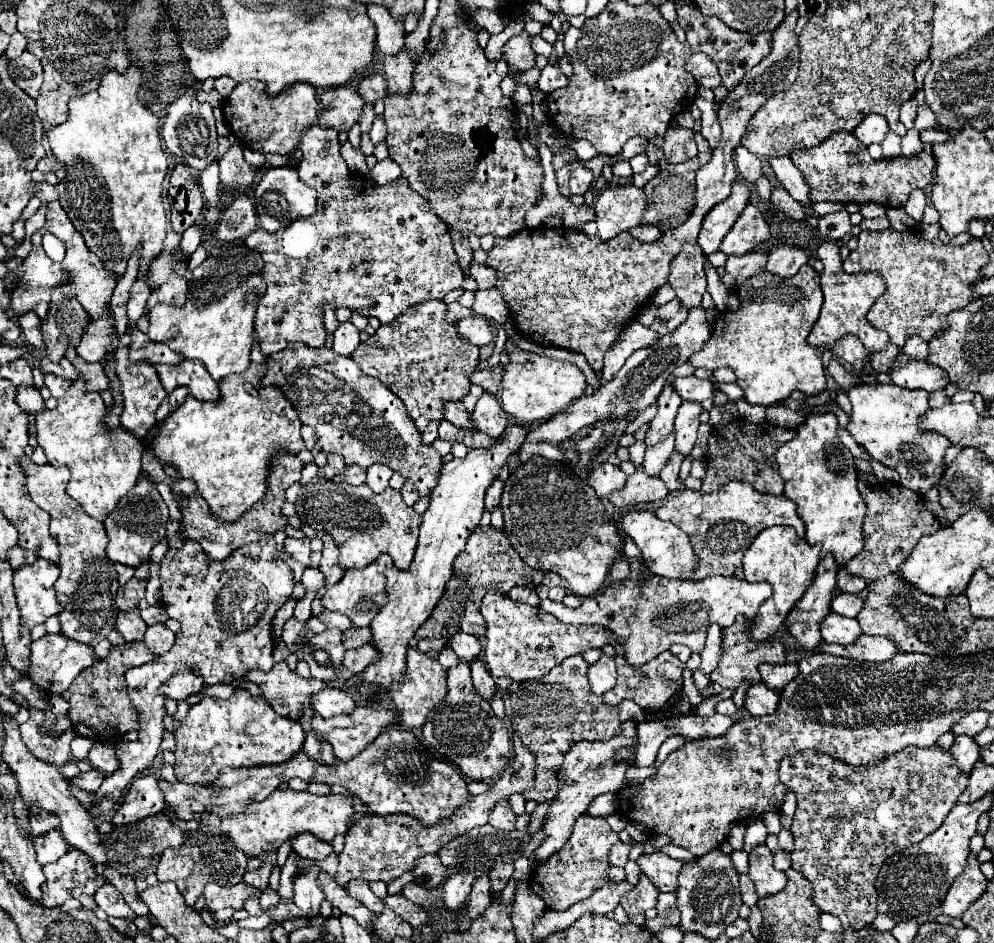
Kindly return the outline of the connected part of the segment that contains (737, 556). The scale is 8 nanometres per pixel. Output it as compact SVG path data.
M730 481L712 493L702 491L680 491L678 495L666 497L664 505L656 511L664 521L678 525L692 541L696 555L700 557L700 567L694 571L692 579L706 579L712 575L734 575L736 567L742 565L742 555L754 541L754 537L772 525L790 525L800 537L804 537L804 523L796 515L796 503L784 495L766 495L754 491L748 483Z

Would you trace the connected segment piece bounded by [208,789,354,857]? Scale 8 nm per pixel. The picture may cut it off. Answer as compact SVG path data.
M276 789L264 801L252 801L244 813L232 817L210 817L208 825L216 827L222 835L228 835L240 851L248 857L260 857L264 853L276 851L282 843L290 841L296 835L310 833L320 841L330 843L336 835L346 835L350 829L352 817L352 797L344 795L326 795L318 797L308 791L294 791L294 789Z

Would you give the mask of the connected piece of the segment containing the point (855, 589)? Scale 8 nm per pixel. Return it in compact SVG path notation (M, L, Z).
M840 569L838 575L836 575L836 581L838 581L838 587L844 591L844 593L860 593L862 589L866 589L868 581L866 579L860 579L856 575L852 575L848 569Z

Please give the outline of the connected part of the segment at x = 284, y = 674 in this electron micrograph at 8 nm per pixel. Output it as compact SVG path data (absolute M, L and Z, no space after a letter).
M284 661L276 663L268 673L248 671L246 679L256 683L264 691L264 699L274 707L278 715L298 721L306 731L306 735L312 735L310 695L320 691L312 683L322 683L322 681L298 677L294 671L288 669Z

